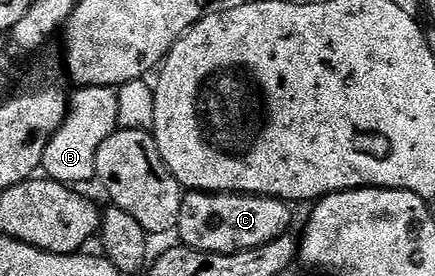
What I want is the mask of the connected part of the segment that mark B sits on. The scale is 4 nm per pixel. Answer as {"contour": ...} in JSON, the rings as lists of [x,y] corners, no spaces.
{"contour":[[[110,86],[77,87],[74,92],[69,97],[67,116],[48,141],[40,164],[45,177],[64,185],[83,186],[96,178],[98,148],[119,127],[118,94]]]}

